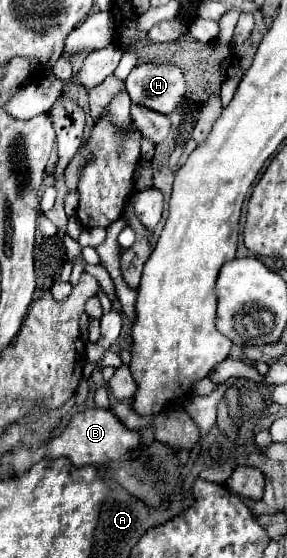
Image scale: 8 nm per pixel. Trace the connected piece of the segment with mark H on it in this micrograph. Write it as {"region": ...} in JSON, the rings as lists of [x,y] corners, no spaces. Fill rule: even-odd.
{"region":[[[141,63],[127,77],[127,93],[131,101],[167,115],[185,99],[185,79],[175,65]]]}

